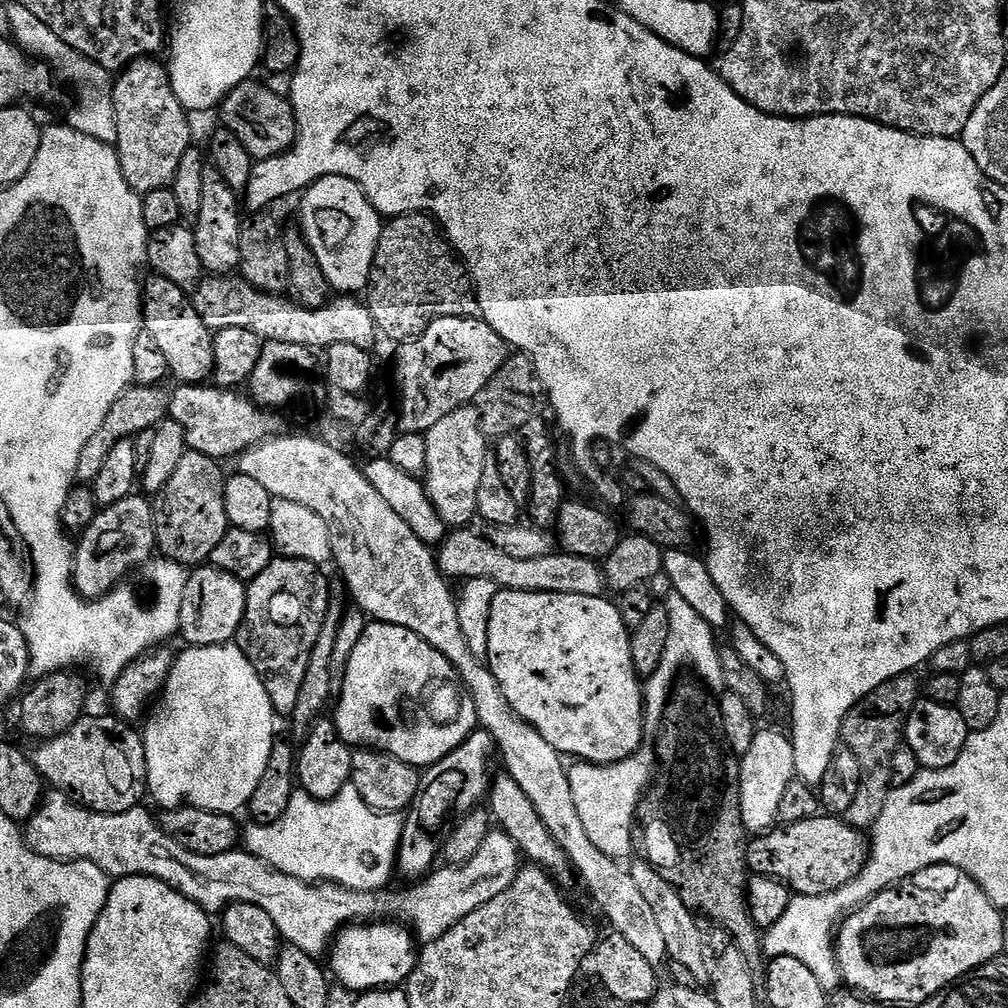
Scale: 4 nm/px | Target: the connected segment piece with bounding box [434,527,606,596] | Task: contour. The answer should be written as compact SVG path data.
M471 527L458 528L449 531L444 540L438 545L435 553L436 567L440 569L441 575L449 581L463 582L474 578L490 578L490 582L496 584L497 589L506 592L545 592L546 594L586 594L587 596L598 596L605 591L606 581L601 565L594 560L578 558L562 551L555 551L546 558L506 558L498 546L488 541L487 535L472 532Z

